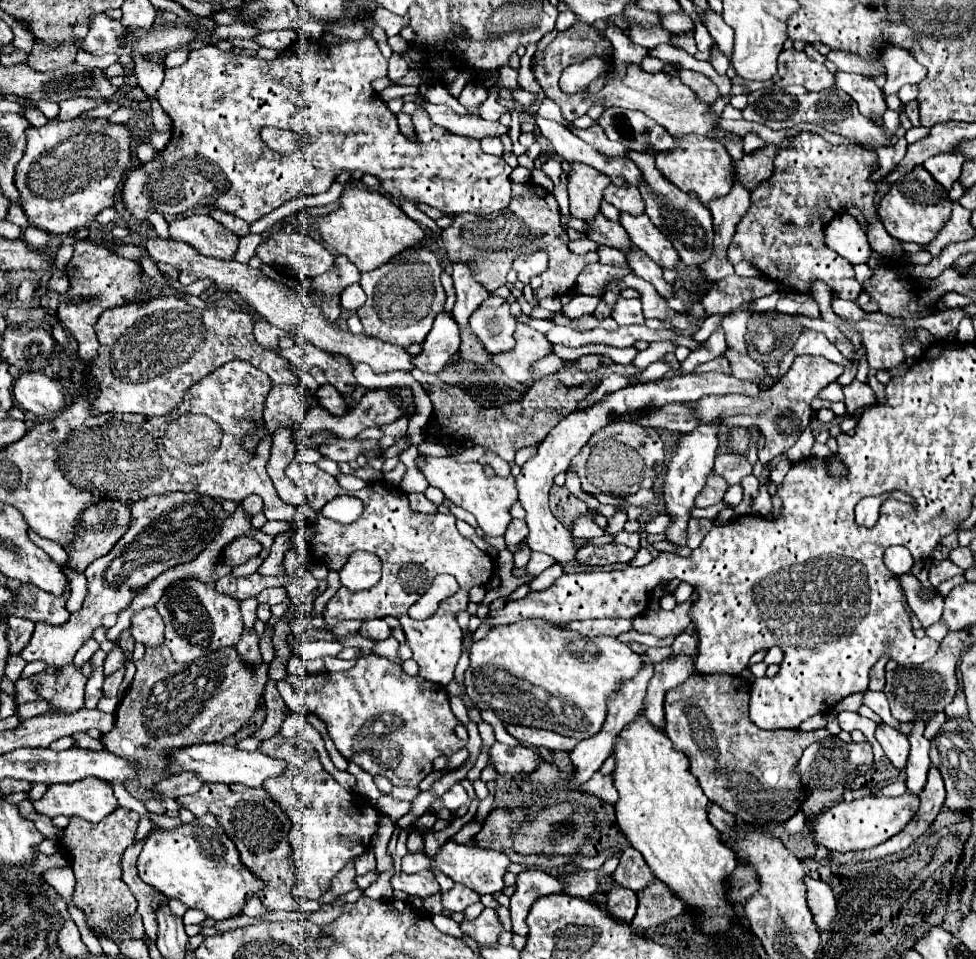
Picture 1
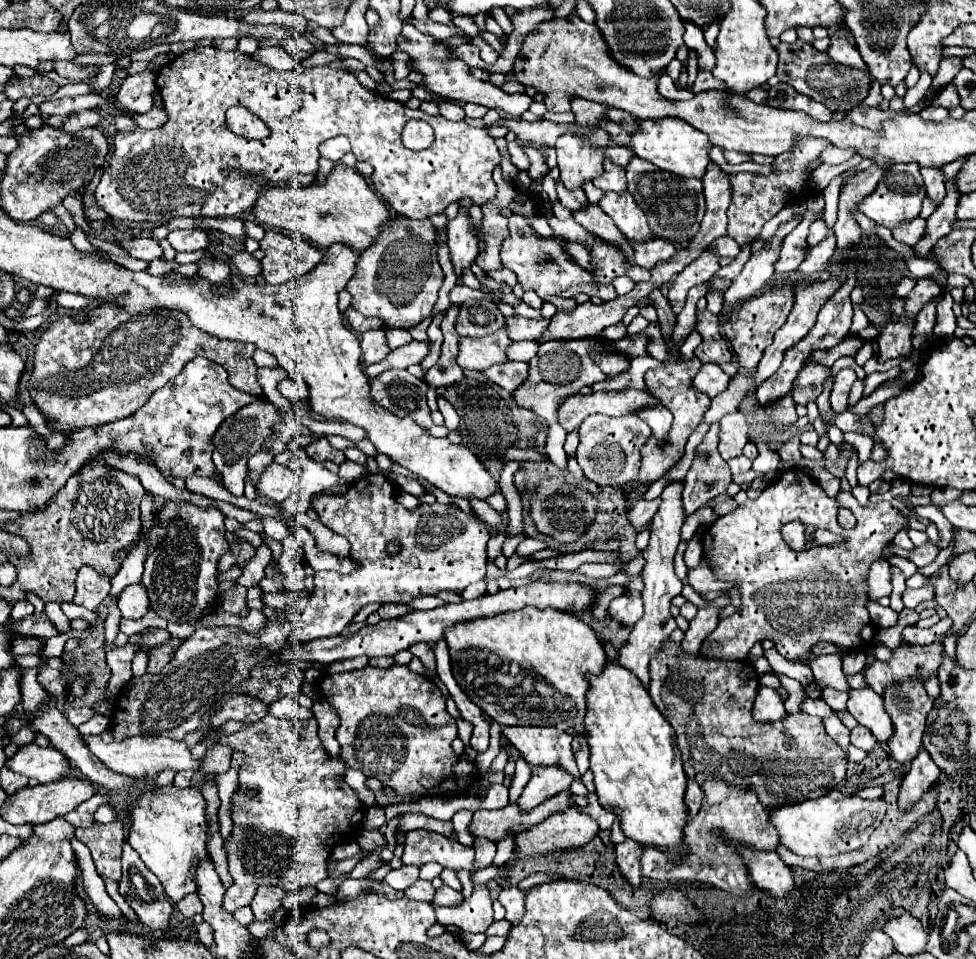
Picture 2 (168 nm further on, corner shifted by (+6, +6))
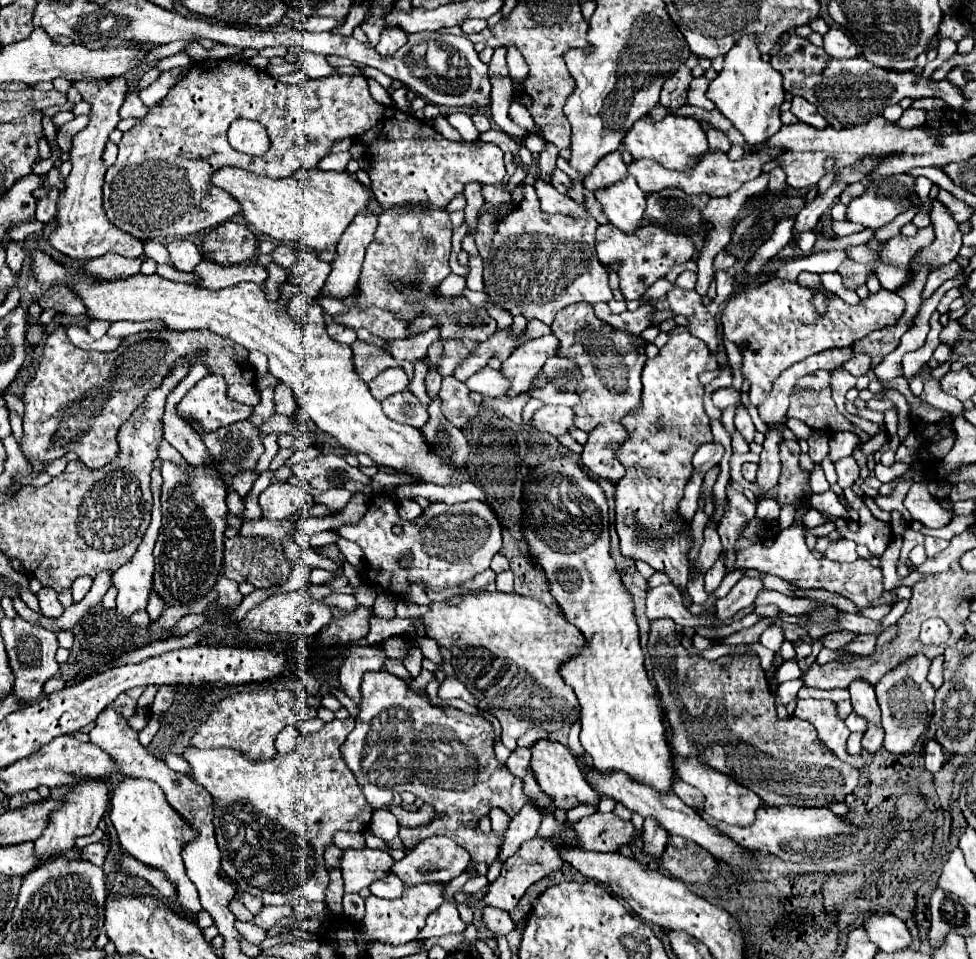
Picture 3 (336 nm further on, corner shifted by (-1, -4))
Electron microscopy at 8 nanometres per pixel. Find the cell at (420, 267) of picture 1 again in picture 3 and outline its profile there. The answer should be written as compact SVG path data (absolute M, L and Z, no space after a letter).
M384 210L360 274L356 306L390 310L406 322L422 314L422 300L434 298L440 282L450 274L450 236L452 224L446 210Z

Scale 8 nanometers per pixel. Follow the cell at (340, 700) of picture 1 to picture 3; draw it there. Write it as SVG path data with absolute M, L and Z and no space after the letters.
M422 670L416 678L404 680L404 678L394 678L394 674L388 672L372 672L364 674L362 678L362 704L360 712L356 716L356 728L352 734L348 734L342 750L342 758L348 764L348 768L354 772L362 794L366 796L368 804L374 808L384 808L390 802L394 802L394 794L402 792L412 792L416 798L422 802L430 804L434 808L434 820L428 826L420 828L400 828L400 838L408 848L414 848L418 842L422 842L428 836L448 836L456 844L460 844L476 862L486 862L492 864L498 856L498 838L494 834L482 834L480 830L474 830L478 826L480 816L488 814L490 808L498 806L510 816L516 816L520 808L528 802L524 796L524 784L520 778L512 776L506 766L500 766L494 756L494 728L484 722L484 764L490 764L490 780L488 780L488 766L484 770L484 776L480 776L482 766L476 766L480 760L480 748L472 748L476 736L476 718L472 714L466 714L458 708L444 708L444 706L432 706L424 694L426 686L434 680L434 672Z

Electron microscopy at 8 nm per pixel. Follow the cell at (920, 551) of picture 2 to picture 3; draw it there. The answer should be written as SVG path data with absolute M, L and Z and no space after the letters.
M926 536L926 542L924 542L924 548L926 548L926 556L932 558L936 554L940 554L944 548L948 546L948 540L942 540L942 538L932 538L932 536Z

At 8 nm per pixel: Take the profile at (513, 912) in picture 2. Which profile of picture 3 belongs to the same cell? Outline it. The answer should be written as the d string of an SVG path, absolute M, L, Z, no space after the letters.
M486 906L484 908L484 922L486 922L486 928L490 928L494 934L508 934L510 930L514 930L514 922L512 922L510 912L500 910L500 908Z

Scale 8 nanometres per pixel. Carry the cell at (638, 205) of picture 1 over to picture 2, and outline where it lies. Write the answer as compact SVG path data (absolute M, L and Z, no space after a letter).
M609 158L603 160L603 174L593 180L593 184L605 192L623 192L627 188L625 168L613 164Z

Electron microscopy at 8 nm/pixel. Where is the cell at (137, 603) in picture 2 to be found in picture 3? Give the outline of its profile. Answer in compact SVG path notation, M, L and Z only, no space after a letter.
M153 469L151 473L150 489L153 497L153 506L151 511L151 521L144 534L144 540L140 542L132 562L124 564L120 570L116 570L116 574L112 574L112 584L118 588L118 598L116 598L116 610L130 618L134 612L140 612L148 606L148 598L150 598L150 592L152 592L152 574L154 574L154 558L152 558L152 550L154 550L154 542L156 542L156 536L158 536L158 530L162 525L162 513L160 503L160 488L163 483L163 479L160 470Z

